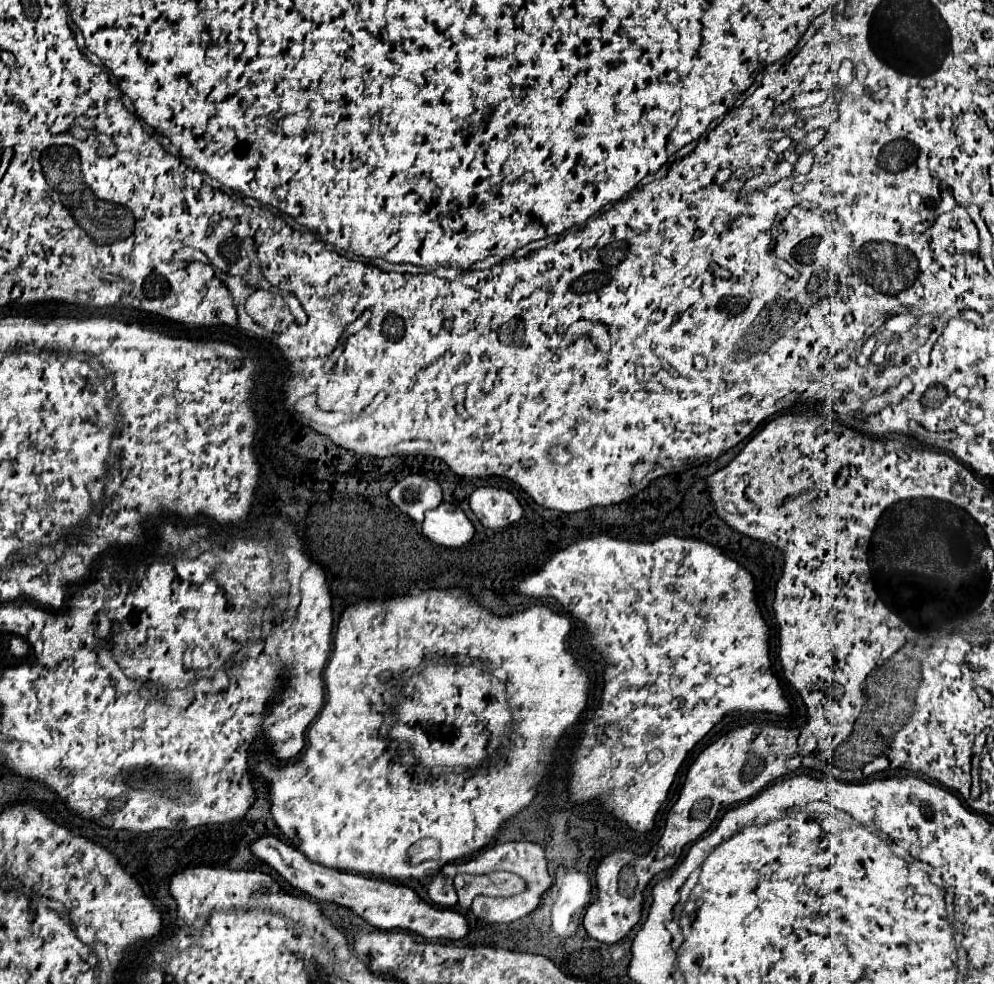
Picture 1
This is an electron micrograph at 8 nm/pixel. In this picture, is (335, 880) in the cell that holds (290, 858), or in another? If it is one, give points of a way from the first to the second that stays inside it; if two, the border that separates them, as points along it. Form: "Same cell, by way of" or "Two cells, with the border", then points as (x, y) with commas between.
Same cell, by way of (295, 855), (330, 877)

